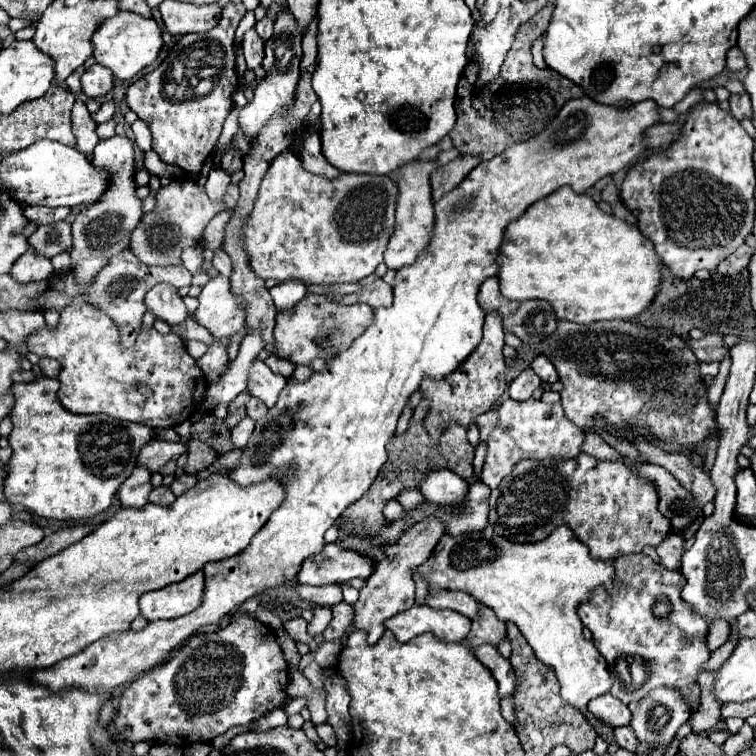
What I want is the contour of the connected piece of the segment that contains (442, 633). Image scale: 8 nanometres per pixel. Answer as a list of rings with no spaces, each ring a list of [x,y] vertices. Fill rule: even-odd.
[[[413,606],[385,624],[399,642],[407,642],[413,636],[431,632],[443,642],[461,642],[471,630],[471,620],[455,610],[435,610],[431,606]]]

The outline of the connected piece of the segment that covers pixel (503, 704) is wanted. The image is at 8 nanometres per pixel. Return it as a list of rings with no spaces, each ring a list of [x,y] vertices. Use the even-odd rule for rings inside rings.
[[[506,697],[500,700],[501,714],[504,719],[511,725],[516,723],[516,717],[514,714],[514,703],[512,697]]]

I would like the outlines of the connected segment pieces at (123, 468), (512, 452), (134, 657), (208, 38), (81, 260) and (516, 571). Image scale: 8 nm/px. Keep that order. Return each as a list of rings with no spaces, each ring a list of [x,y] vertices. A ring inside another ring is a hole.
[[[39,376],[33,382],[11,386],[15,404],[11,410],[13,430],[9,434],[9,446],[13,450],[13,456],[5,466],[7,476],[5,476],[3,488],[9,504],[23,504],[43,518],[83,520],[111,506],[115,492],[127,480],[127,476],[131,476],[137,464],[137,454],[141,446],[151,442],[155,438],[155,432],[143,424],[115,420],[103,414],[79,416],[79,414],[67,412],[55,398],[57,388],[59,388],[59,382],[55,378],[45,378],[45,376]]]
[[[503,400],[499,406],[499,420],[497,426],[487,436],[487,456],[485,466],[481,472],[481,482],[489,488],[497,488],[499,482],[511,472],[513,464],[529,458],[529,460],[543,460],[543,458],[557,458],[567,460],[575,458],[581,452],[581,444],[585,440],[585,432],[565,418],[561,404],[545,404],[541,400]]]
[[[583,96],[569,100],[559,110],[549,128],[545,128],[539,136],[523,144],[515,144],[487,164],[481,162],[477,168],[473,168],[453,192],[435,202],[435,234],[431,238],[431,244],[423,250],[423,254],[419,254],[419,260],[413,266],[397,270],[393,304],[389,308],[375,310],[375,322],[353,342],[349,350],[335,356],[327,364],[327,370],[313,372],[313,376],[303,384],[289,380],[279,396],[279,406],[275,404],[267,412],[267,416],[255,424],[255,432],[247,448],[243,450],[239,462],[227,470],[227,474],[237,486],[275,480],[283,486],[285,500],[271,514],[267,524],[253,536],[251,544],[243,552],[227,560],[203,566],[203,602],[193,612],[175,620],[159,620],[155,624],[149,622],[139,632],[127,630],[105,636],[103,640],[87,646],[83,652],[65,658],[51,668],[31,672],[29,678],[53,692],[83,688],[91,694],[109,696],[115,688],[129,684],[139,674],[163,664],[169,654],[177,646],[187,642],[195,632],[199,632],[199,628],[217,624],[221,618],[233,614],[233,610],[247,598],[263,594],[267,588],[275,588],[287,580],[293,580],[303,560],[323,550],[323,534],[327,532],[327,528],[331,528],[339,520],[343,510],[359,500],[373,484],[379,468],[387,460],[385,444],[393,438],[401,410],[407,404],[409,396],[419,388],[421,380],[443,378],[451,374],[481,342],[485,312],[477,302],[477,292],[485,278],[497,276],[499,272],[497,254],[507,224],[517,220],[533,202],[545,198],[565,184],[569,184],[575,192],[585,192],[603,176],[615,174],[629,166],[635,156],[647,150],[645,130],[649,130],[653,124],[659,124],[659,106],[653,100],[645,100],[629,108],[615,108]]]
[[[229,2],[215,28],[201,34],[187,34],[177,40],[167,58],[147,76],[133,82],[127,90],[129,108],[149,124],[153,134],[153,150],[167,164],[187,174],[199,174],[203,160],[213,152],[223,122],[233,108],[233,92],[239,90],[235,74],[235,28],[245,16],[245,6]],[[197,74],[215,74],[209,80],[209,92],[199,96],[197,86],[203,84]]]
[[[113,136],[101,140],[91,156],[91,164],[97,170],[109,174],[107,192],[95,202],[83,208],[73,222],[73,250],[71,264],[79,284],[89,284],[99,268],[103,268],[115,254],[129,246],[129,236],[143,216],[141,200],[135,196],[135,162],[133,162],[133,142],[127,136]]]
[[[559,526],[539,544],[515,544],[485,532],[481,538],[499,548],[499,558],[471,568],[459,568],[459,552],[465,544],[457,546],[455,538],[445,534],[433,548],[429,560],[415,568],[415,574],[423,576],[429,590],[465,590],[495,610],[499,620],[515,622],[535,656],[555,670],[561,684],[561,698],[585,712],[591,698],[609,692],[611,674],[593,642],[585,642],[581,636],[583,624],[577,616],[577,606],[597,586],[605,584],[609,592],[613,590],[613,562],[591,560],[587,546],[579,544],[567,526]]]

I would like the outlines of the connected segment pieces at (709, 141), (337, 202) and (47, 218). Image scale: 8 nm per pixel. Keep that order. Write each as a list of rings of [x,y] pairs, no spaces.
[[[699,102],[691,108],[685,124],[683,124],[683,136],[679,142],[673,142],[669,148],[651,154],[647,160],[637,162],[625,176],[623,184],[621,184],[621,200],[629,210],[639,210],[639,230],[643,236],[647,236],[653,244],[655,244],[655,252],[659,256],[659,260],[671,270],[673,276],[681,278],[681,280],[689,280],[697,270],[705,268],[709,272],[715,272],[719,262],[723,262],[729,254],[733,254],[747,238],[747,234],[753,230],[753,216],[755,216],[755,198],[753,198],[753,190],[755,190],[755,170],[753,170],[753,140],[751,136],[745,132],[745,128],[741,126],[739,120],[735,120],[731,116],[729,110],[721,110],[717,104],[709,104],[709,102]]]
[[[291,150],[277,154],[261,182],[251,216],[243,226],[243,248],[249,256],[251,270],[263,280],[303,280],[307,286],[357,282],[373,274],[383,262],[383,252],[395,228],[397,194],[397,184],[389,176],[339,174],[329,180],[307,172]]]
[[[25,208],[23,214],[29,222],[51,224],[51,222],[65,220],[69,216],[69,210],[67,208]]]

